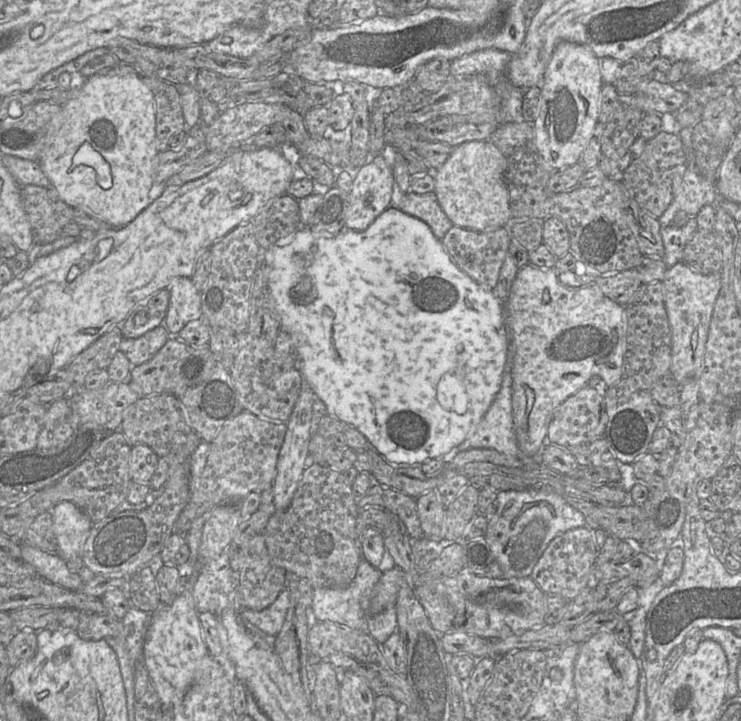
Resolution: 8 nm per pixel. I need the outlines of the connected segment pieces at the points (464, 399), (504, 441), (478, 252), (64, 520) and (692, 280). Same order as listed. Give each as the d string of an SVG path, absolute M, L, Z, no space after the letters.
M445 373L437 384L437 400L439 404L459 415L464 415L468 410L468 396L464 382L455 373Z
M510 358L501 388L481 422L458 447L459 451L486 448L512 457L522 457L513 426L513 379Z
M452 225L441 242L453 262L469 277L483 287L494 290L500 269L508 254L509 232L506 227L476 231Z
M71 501L56 504L51 514L58 554L68 563L79 563L93 522Z
M681 261L667 267L662 283L664 305L671 328L671 374L681 384L703 365L710 321L721 288L721 273L702 275Z

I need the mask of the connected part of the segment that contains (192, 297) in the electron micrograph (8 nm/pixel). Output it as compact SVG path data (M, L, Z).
M184 276L173 277L166 289L170 293L164 326L178 337L181 329L190 321L201 317L201 292L194 286L191 278Z

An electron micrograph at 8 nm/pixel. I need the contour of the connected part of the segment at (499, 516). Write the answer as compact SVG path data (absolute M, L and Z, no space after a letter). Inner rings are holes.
M539 488L498 491L496 501L497 510L488 520L485 538L504 578L530 577L537 561L556 536L587 525L581 512L552 491Z

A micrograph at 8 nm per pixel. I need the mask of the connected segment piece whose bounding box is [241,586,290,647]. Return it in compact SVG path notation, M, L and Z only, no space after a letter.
M285 586L269 607L261 611L241 607L241 615L248 625L252 625L267 634L262 637L268 642L269 640L272 641L272 646L274 647L276 636L281 631L287 615L289 601L289 590Z

